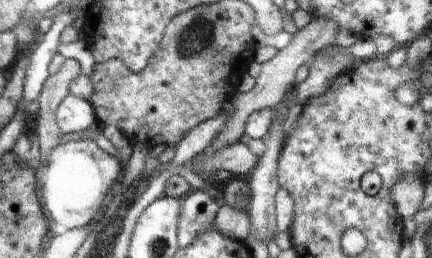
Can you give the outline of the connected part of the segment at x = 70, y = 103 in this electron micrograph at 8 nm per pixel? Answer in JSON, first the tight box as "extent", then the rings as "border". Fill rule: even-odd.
{"extent":[55,93,97,134],"border":[[[70,93],[56,108],[55,118],[58,129],[67,134],[97,126],[97,119],[90,103]]]}

